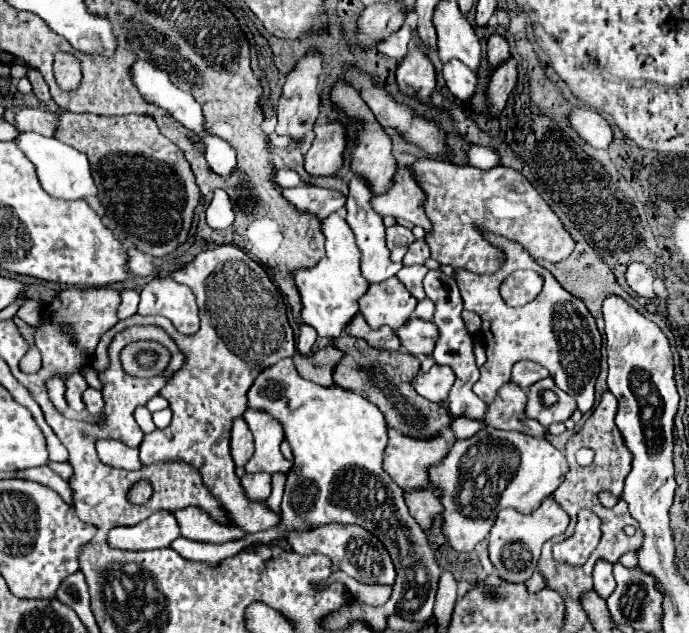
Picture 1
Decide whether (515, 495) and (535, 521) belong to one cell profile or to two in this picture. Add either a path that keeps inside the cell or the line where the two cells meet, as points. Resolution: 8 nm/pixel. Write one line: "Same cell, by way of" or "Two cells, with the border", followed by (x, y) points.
Two cells, with the border (487, 539), (495, 522), (495, 515), (500, 510), (515, 508), (518, 512), (530, 514), (530, 512), (538, 509), (548, 496), (553, 495)

